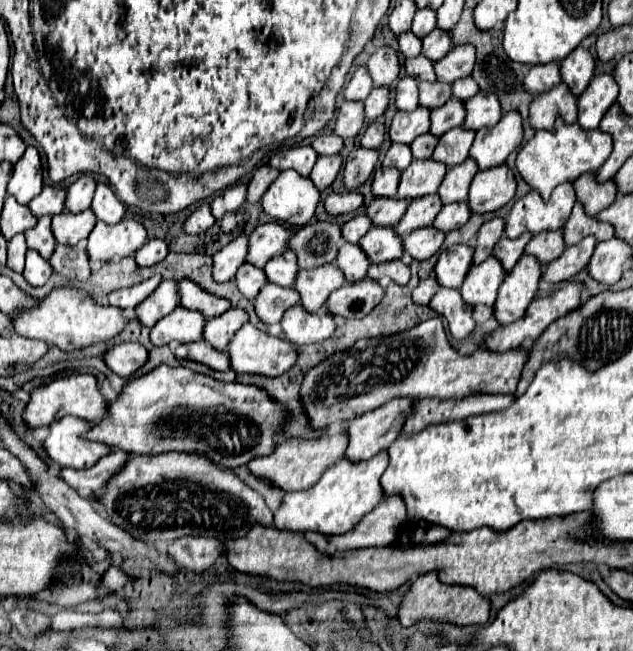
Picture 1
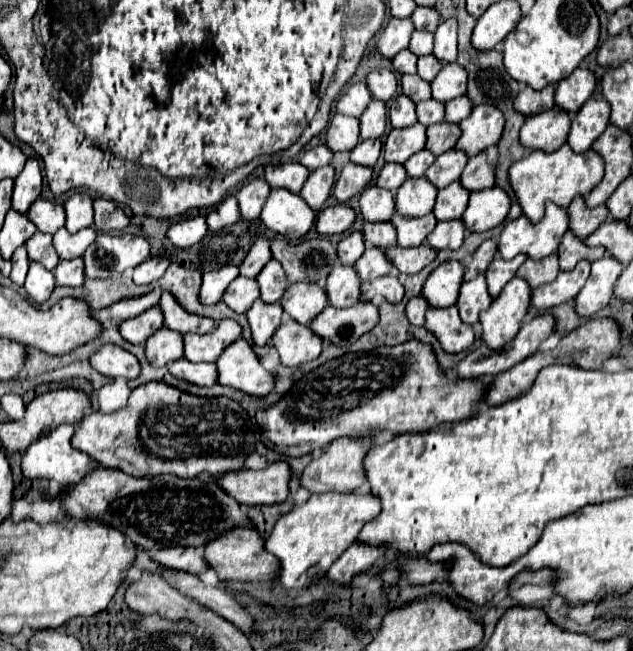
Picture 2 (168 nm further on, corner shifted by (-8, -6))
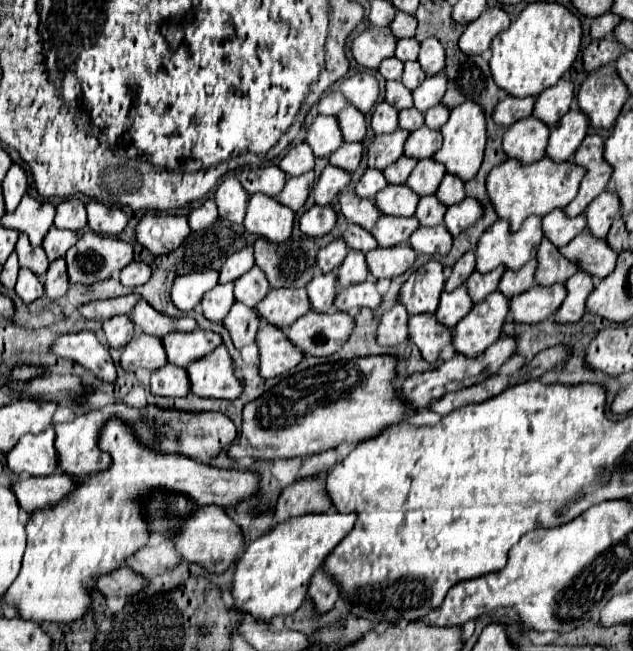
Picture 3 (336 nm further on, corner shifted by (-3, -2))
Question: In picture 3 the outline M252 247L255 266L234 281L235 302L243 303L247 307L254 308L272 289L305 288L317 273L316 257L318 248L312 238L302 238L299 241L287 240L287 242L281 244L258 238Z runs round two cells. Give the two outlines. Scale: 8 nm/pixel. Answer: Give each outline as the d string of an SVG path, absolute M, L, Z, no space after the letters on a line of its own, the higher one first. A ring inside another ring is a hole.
M258 238L252 245L255 266L267 276L269 290L280 288L305 288L317 273L316 257L318 248L314 239L302 238L299 241L287 240L281 244Z
M256 266L234 281L235 302L243 303L250 308L262 301L268 291L270 290L267 276Z

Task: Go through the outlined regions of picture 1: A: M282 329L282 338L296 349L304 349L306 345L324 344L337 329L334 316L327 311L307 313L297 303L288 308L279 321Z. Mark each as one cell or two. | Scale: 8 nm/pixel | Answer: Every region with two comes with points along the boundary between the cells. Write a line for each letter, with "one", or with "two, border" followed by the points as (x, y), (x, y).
A: one

